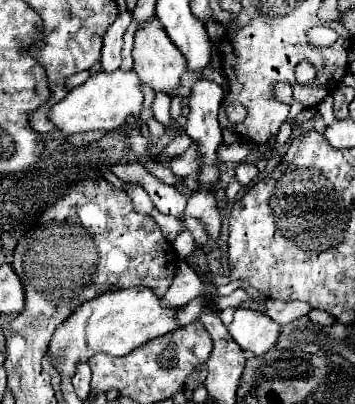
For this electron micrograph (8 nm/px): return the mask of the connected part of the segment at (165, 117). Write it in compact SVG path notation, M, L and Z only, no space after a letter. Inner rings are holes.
M160 92L155 93L155 99L151 107L154 118L167 127L172 123L170 104L171 99L166 94Z

